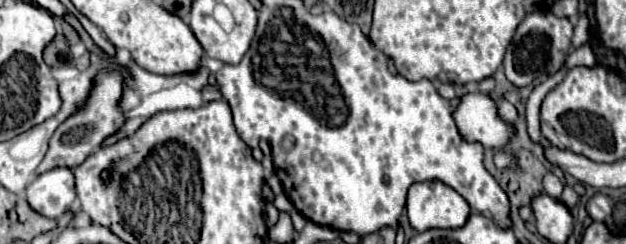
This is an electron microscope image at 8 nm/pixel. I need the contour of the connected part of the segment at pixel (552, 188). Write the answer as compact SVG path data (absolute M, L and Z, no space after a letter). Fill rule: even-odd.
M548 171L548 173L544 175L544 189L546 189L546 193L552 195L554 199L560 199L560 195L562 195L562 183L560 183L560 179L558 179L552 171Z

